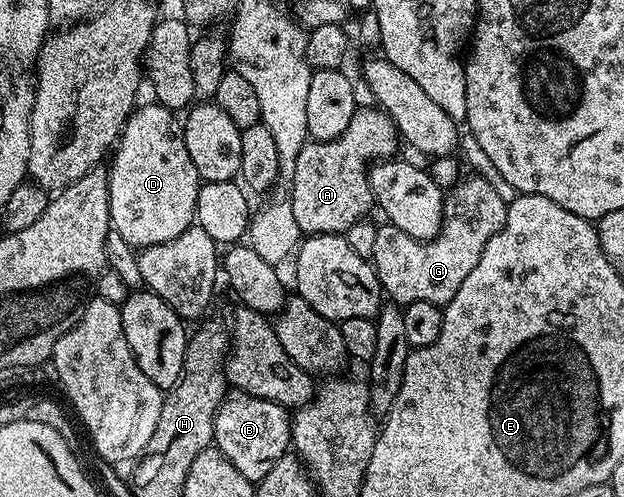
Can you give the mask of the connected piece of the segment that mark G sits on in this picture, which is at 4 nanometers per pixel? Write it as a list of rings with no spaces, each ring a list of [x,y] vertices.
[[[468,176],[459,179],[445,193],[442,229],[436,238],[417,240],[388,222],[376,230],[376,250],[372,257],[374,272],[382,283],[383,293],[393,303],[405,306],[412,302],[432,302],[444,306],[452,302],[464,278],[468,278],[476,262],[480,262],[484,246],[488,246],[488,242],[504,226],[508,202],[500,198],[493,179]]]

